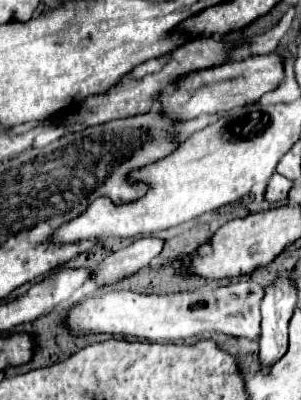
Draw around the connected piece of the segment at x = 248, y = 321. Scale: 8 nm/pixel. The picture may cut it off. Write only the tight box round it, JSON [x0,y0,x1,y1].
[64,282,262,342]

